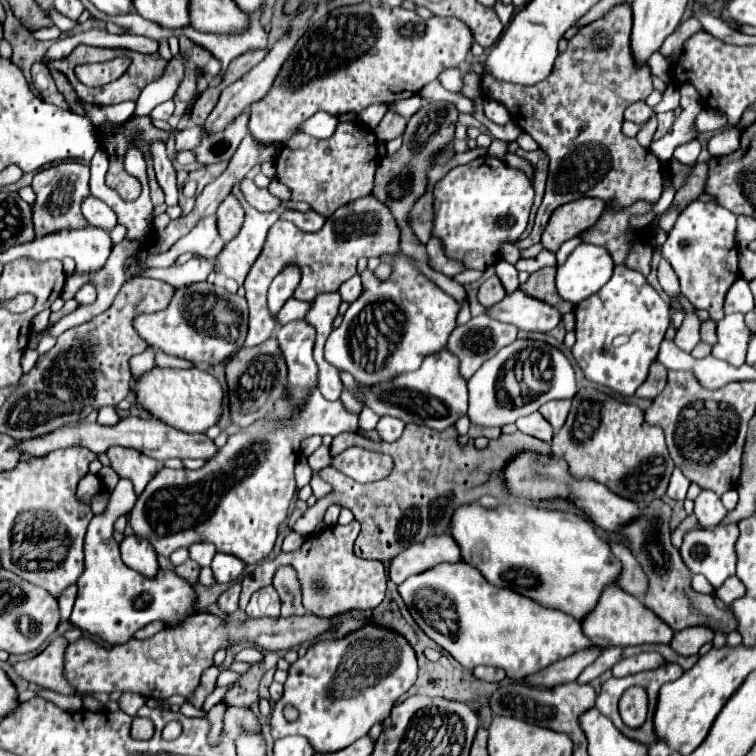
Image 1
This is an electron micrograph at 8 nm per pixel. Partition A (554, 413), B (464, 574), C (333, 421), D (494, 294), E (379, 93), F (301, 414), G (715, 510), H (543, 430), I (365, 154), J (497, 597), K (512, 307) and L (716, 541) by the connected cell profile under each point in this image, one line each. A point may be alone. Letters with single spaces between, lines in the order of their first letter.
A
B J
C F
D
E
G
H
I
K
L

